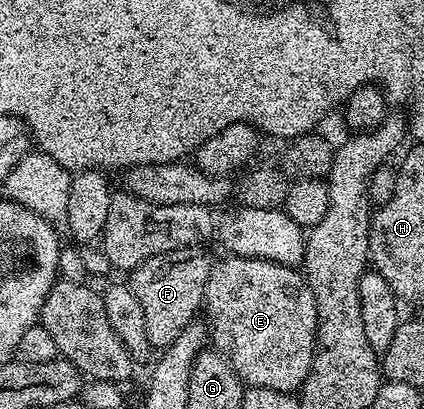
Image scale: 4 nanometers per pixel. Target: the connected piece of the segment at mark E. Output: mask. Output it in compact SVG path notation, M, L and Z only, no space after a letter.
M225 256L225 261L217 260L213 264L210 275L206 279L206 287L204 288L204 303L202 306L203 316L208 316L206 320L206 329L210 334L210 341L214 344L215 352L221 353L226 357L232 365L232 369L240 376L241 381L248 387L270 387L274 391L282 391L283 393L296 393L303 386L304 381L308 377L308 373L312 369L312 357L316 354L316 320L318 319L318 311L314 303L314 295L310 291L308 282L303 272L297 271L290 265L279 265L276 262L264 261L262 258L246 258Z

